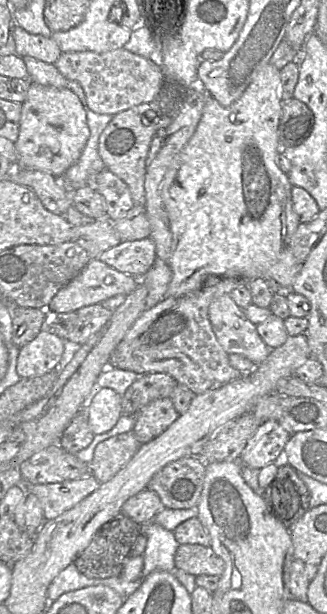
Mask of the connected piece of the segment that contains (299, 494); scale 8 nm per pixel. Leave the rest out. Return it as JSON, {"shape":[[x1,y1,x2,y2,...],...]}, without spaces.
{"shape":[[290,465,277,468,271,483,257,490,268,510,289,528,309,510,310,494]]}

